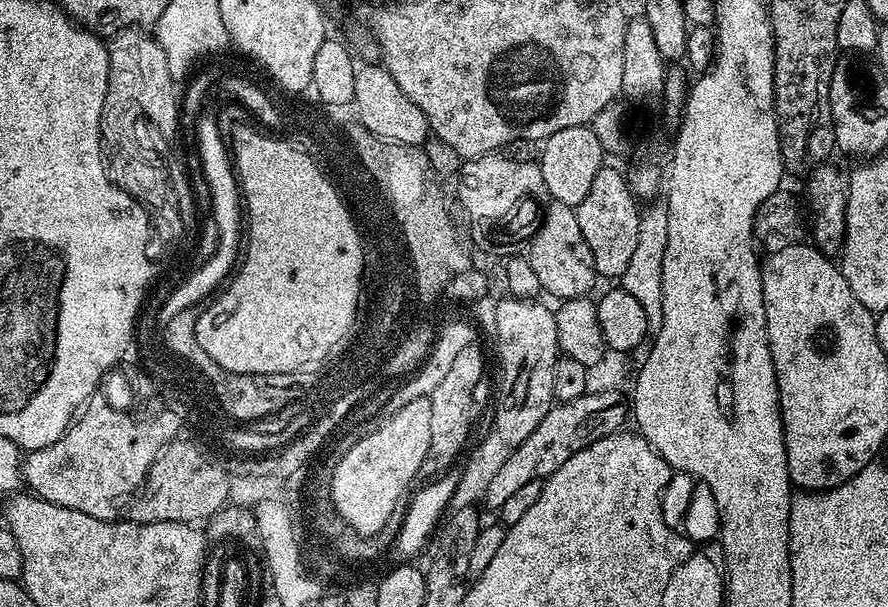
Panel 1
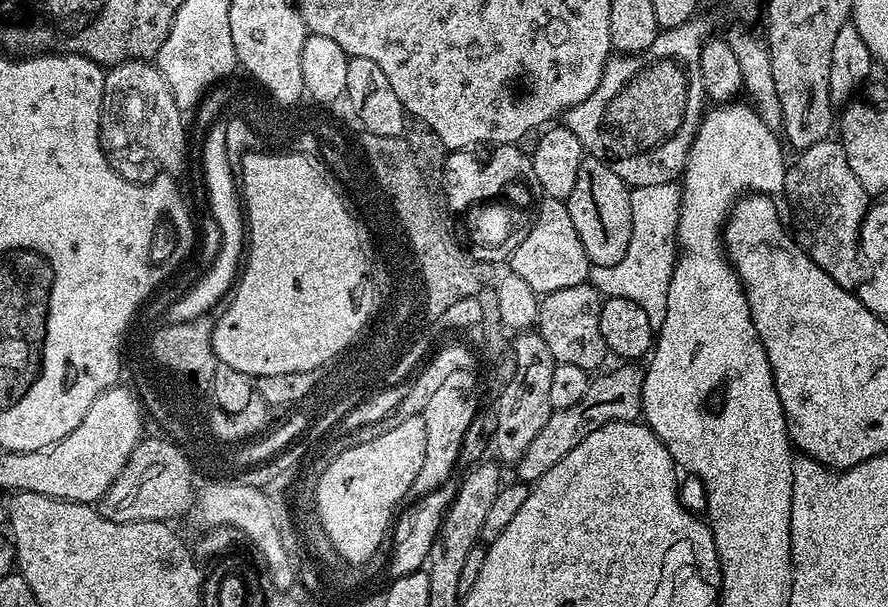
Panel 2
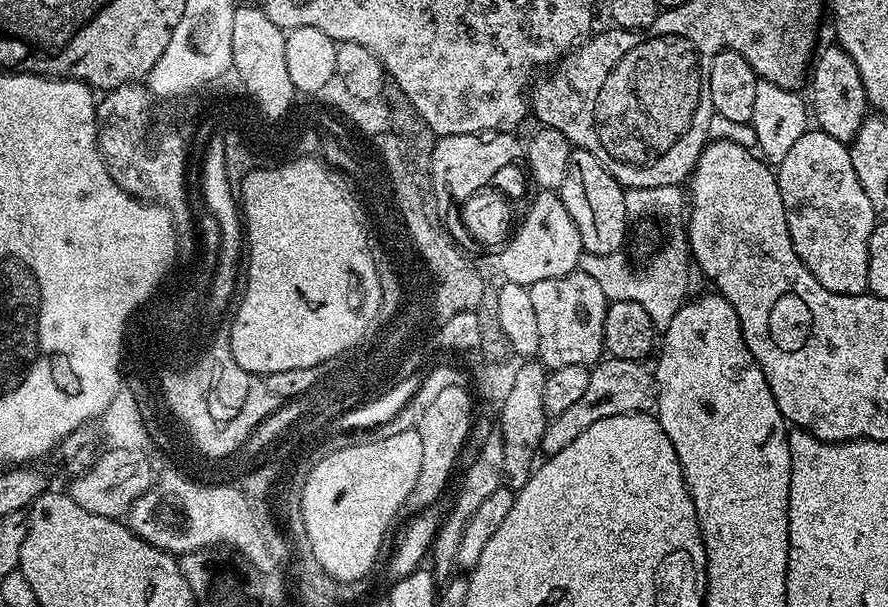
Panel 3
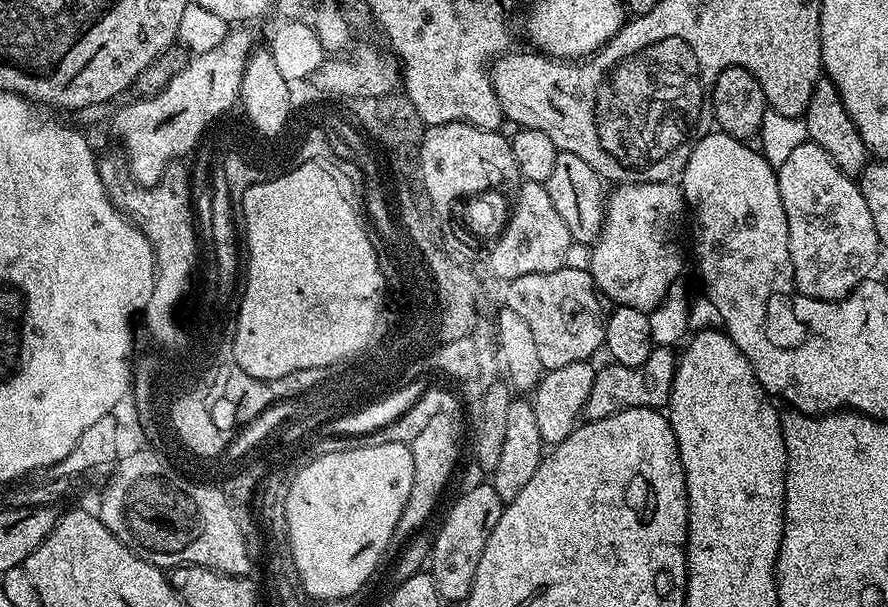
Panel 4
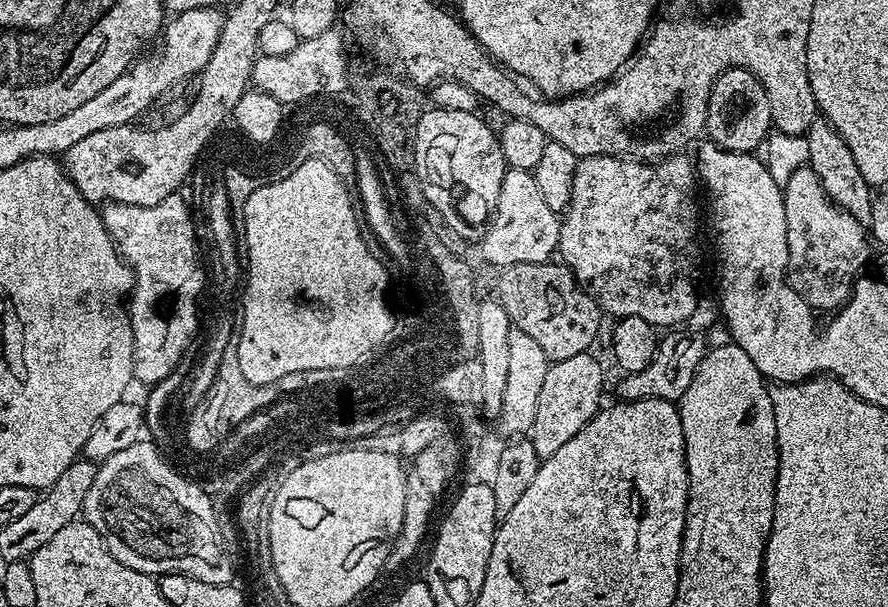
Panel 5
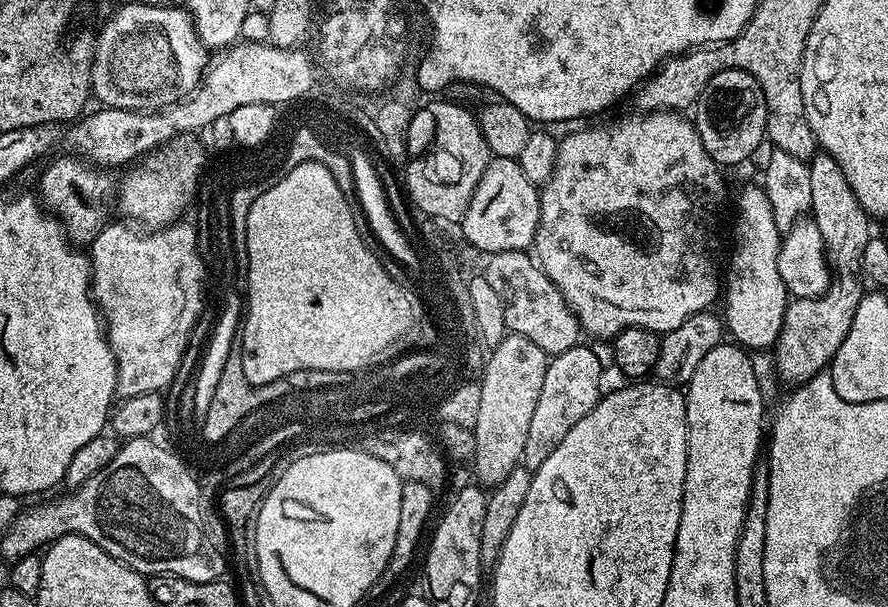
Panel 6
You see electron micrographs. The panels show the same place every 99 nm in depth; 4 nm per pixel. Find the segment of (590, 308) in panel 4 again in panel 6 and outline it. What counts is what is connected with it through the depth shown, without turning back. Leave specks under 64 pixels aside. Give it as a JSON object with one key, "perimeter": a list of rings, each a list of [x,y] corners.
{"perimeter":[[[527,251],[493,252],[487,257],[487,270],[488,284],[493,288],[491,291],[504,305],[504,326],[509,333],[530,338],[530,342],[547,352],[549,357],[581,343],[582,329],[576,315],[568,307],[566,298],[562,298],[558,286],[550,282],[550,278],[544,275],[544,269]]]}

